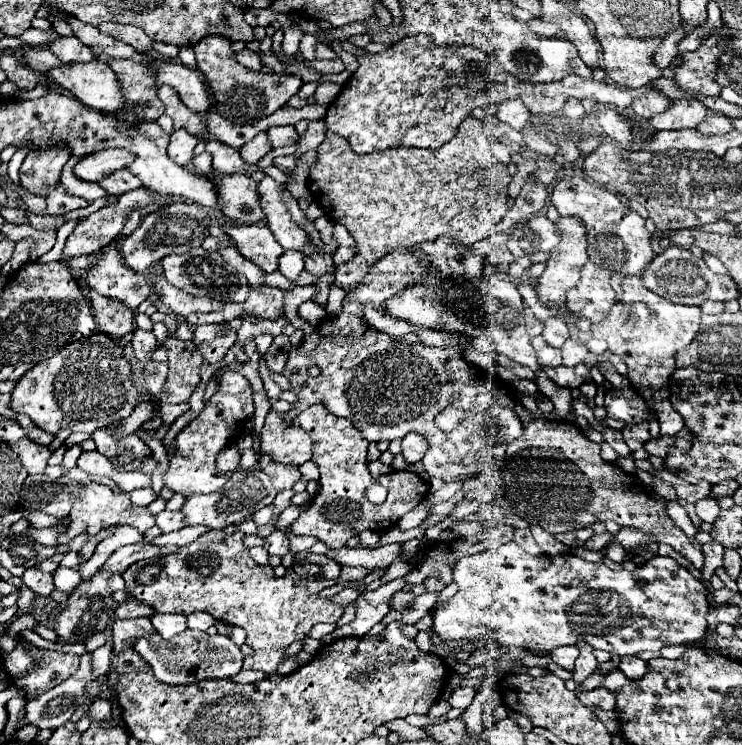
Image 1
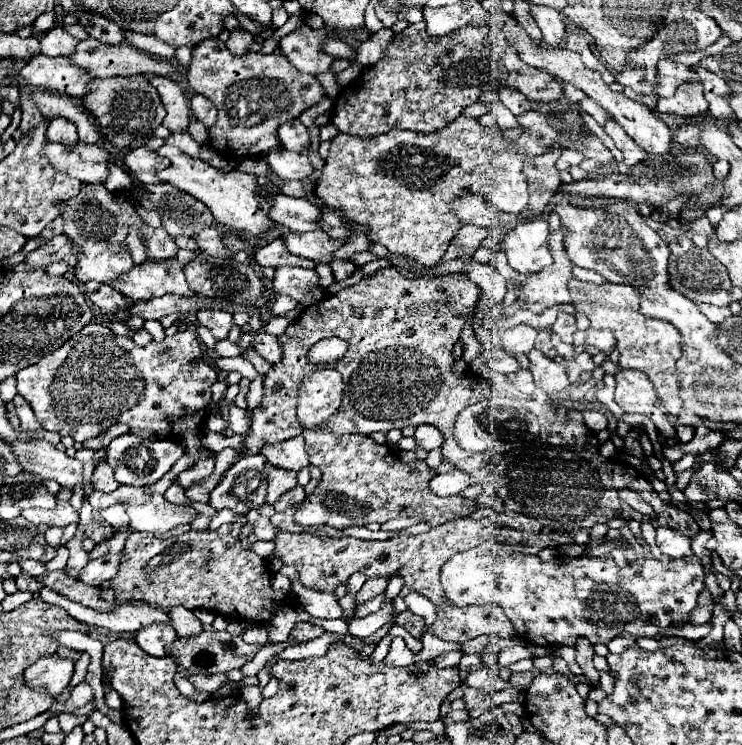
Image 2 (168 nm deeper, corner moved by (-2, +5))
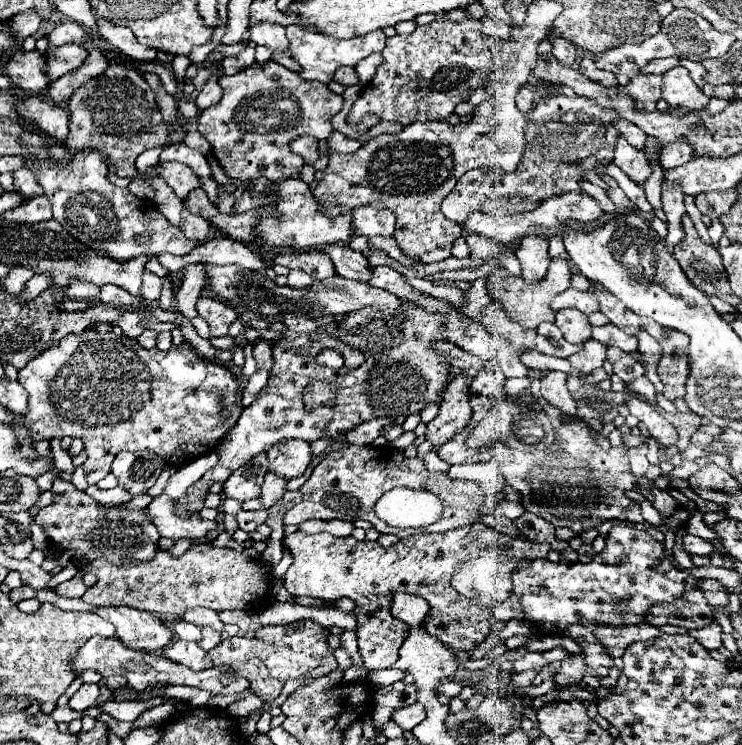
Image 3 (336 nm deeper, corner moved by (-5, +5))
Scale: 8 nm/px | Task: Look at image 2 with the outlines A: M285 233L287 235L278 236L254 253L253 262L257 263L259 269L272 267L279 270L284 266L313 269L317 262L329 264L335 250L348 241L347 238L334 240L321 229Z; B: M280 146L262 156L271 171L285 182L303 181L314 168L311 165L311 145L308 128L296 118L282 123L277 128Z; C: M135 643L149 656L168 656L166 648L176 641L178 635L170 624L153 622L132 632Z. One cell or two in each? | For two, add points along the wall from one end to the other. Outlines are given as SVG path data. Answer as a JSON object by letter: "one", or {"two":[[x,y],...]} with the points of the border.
{"A":{"two":[[281,236],[282,243],[290,252],[304,258],[309,258],[315,263]]},"B":{"two":[[309,143],[302,151],[288,150],[280,146]]},"C":"one"}

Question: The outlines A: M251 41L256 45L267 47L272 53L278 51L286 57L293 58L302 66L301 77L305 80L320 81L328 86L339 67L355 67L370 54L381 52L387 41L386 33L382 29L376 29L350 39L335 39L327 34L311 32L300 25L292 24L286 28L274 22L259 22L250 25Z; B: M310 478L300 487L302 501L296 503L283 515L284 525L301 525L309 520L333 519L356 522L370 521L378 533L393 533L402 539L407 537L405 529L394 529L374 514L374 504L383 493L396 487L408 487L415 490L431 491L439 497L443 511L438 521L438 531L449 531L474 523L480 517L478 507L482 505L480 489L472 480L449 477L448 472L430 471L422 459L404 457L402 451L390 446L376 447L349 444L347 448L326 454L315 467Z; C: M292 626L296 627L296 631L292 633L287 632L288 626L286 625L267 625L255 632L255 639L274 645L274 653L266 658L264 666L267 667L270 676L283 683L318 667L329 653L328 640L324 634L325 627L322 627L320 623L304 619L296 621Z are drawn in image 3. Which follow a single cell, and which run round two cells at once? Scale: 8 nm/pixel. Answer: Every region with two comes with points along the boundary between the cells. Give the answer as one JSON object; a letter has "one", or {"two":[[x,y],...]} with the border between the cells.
{"A":{"two":[[285,28],[284,32],[288,42],[288,50],[292,57]]},"B":"one","C":"one"}

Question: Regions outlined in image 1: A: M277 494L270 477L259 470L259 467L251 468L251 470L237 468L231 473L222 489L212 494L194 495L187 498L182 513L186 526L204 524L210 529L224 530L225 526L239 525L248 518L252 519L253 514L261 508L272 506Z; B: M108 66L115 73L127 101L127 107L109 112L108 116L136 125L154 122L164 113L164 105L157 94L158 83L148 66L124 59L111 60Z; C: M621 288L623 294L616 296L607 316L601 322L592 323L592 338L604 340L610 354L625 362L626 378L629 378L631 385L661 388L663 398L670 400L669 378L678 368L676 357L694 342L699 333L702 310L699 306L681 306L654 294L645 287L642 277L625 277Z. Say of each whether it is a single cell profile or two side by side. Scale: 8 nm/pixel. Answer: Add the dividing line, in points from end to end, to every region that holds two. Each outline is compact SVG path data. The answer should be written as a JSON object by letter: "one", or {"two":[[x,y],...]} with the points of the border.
{"A":"one","B":"one","C":"one"}

